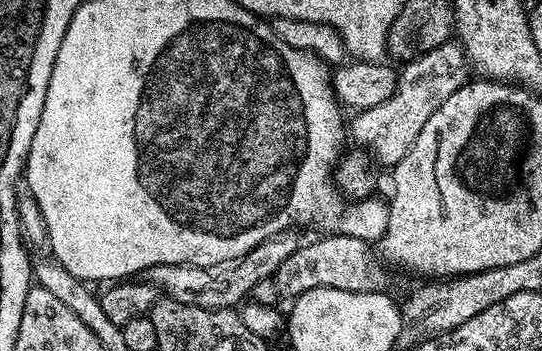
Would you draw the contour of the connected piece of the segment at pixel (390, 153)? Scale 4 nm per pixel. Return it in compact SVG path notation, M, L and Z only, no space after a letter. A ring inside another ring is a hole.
M451 40L440 48L432 48L432 52L401 67L398 89L388 100L376 107L357 111L351 122L349 119L349 133L353 137L355 134L359 143L372 147L375 163L383 162L386 168L393 168L397 162L404 160L404 156L408 156L412 144L416 144L416 138L423 131L424 124L428 124L428 116L432 116L432 112L436 112L436 108L440 108L440 104L444 104L444 100L452 96L452 92L465 86L471 74L472 66L466 51L457 41Z

